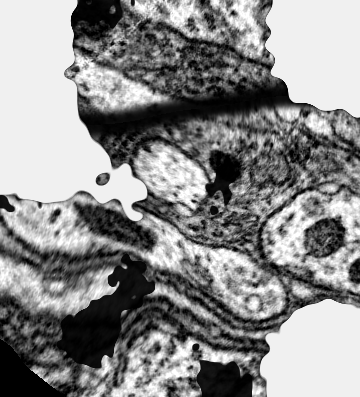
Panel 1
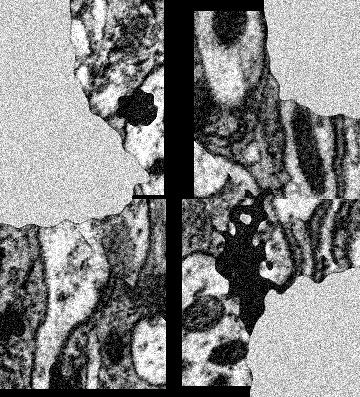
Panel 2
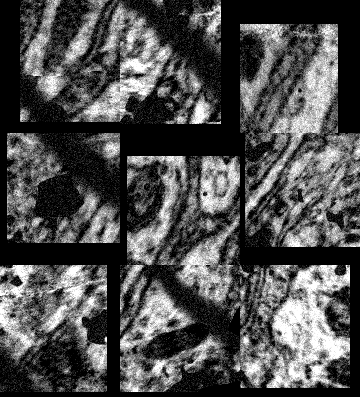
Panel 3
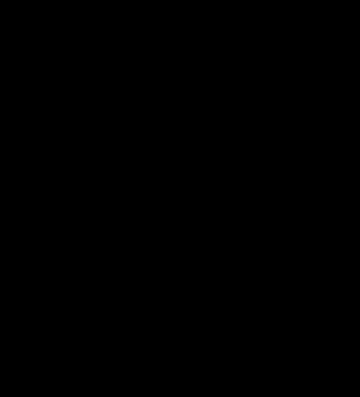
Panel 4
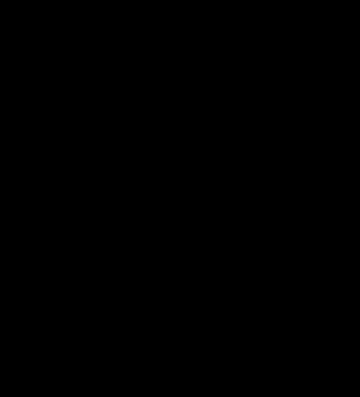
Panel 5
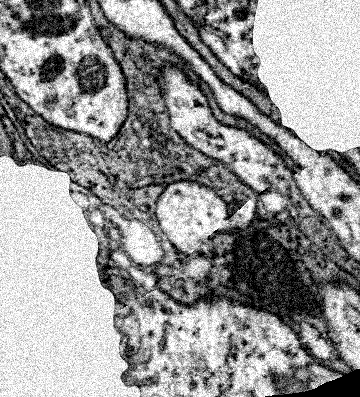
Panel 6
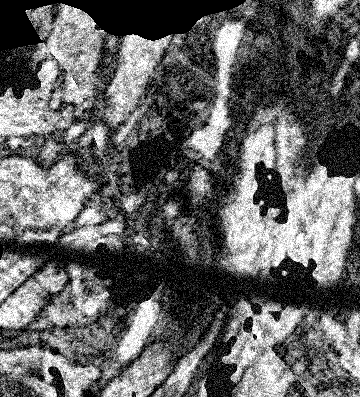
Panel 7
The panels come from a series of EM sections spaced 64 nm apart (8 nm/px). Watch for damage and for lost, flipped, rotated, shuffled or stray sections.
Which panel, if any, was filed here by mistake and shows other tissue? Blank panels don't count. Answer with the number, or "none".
7

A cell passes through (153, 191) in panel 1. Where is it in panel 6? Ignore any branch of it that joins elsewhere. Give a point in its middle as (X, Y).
(195, 219)

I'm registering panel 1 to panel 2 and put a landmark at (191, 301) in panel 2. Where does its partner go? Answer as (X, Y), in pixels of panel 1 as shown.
(312, 225)

